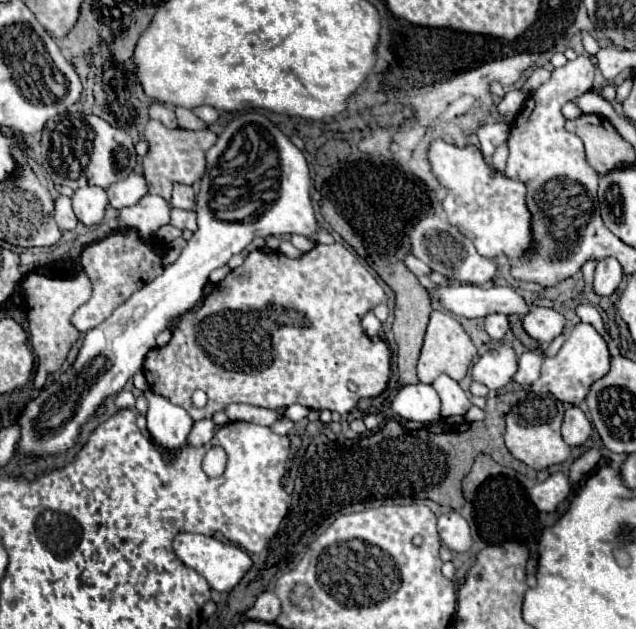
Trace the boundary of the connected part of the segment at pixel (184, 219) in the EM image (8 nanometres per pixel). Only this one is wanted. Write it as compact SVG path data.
M172 209L172 221L170 223L178 229L196 231L196 213L194 211L184 211L184 209Z

